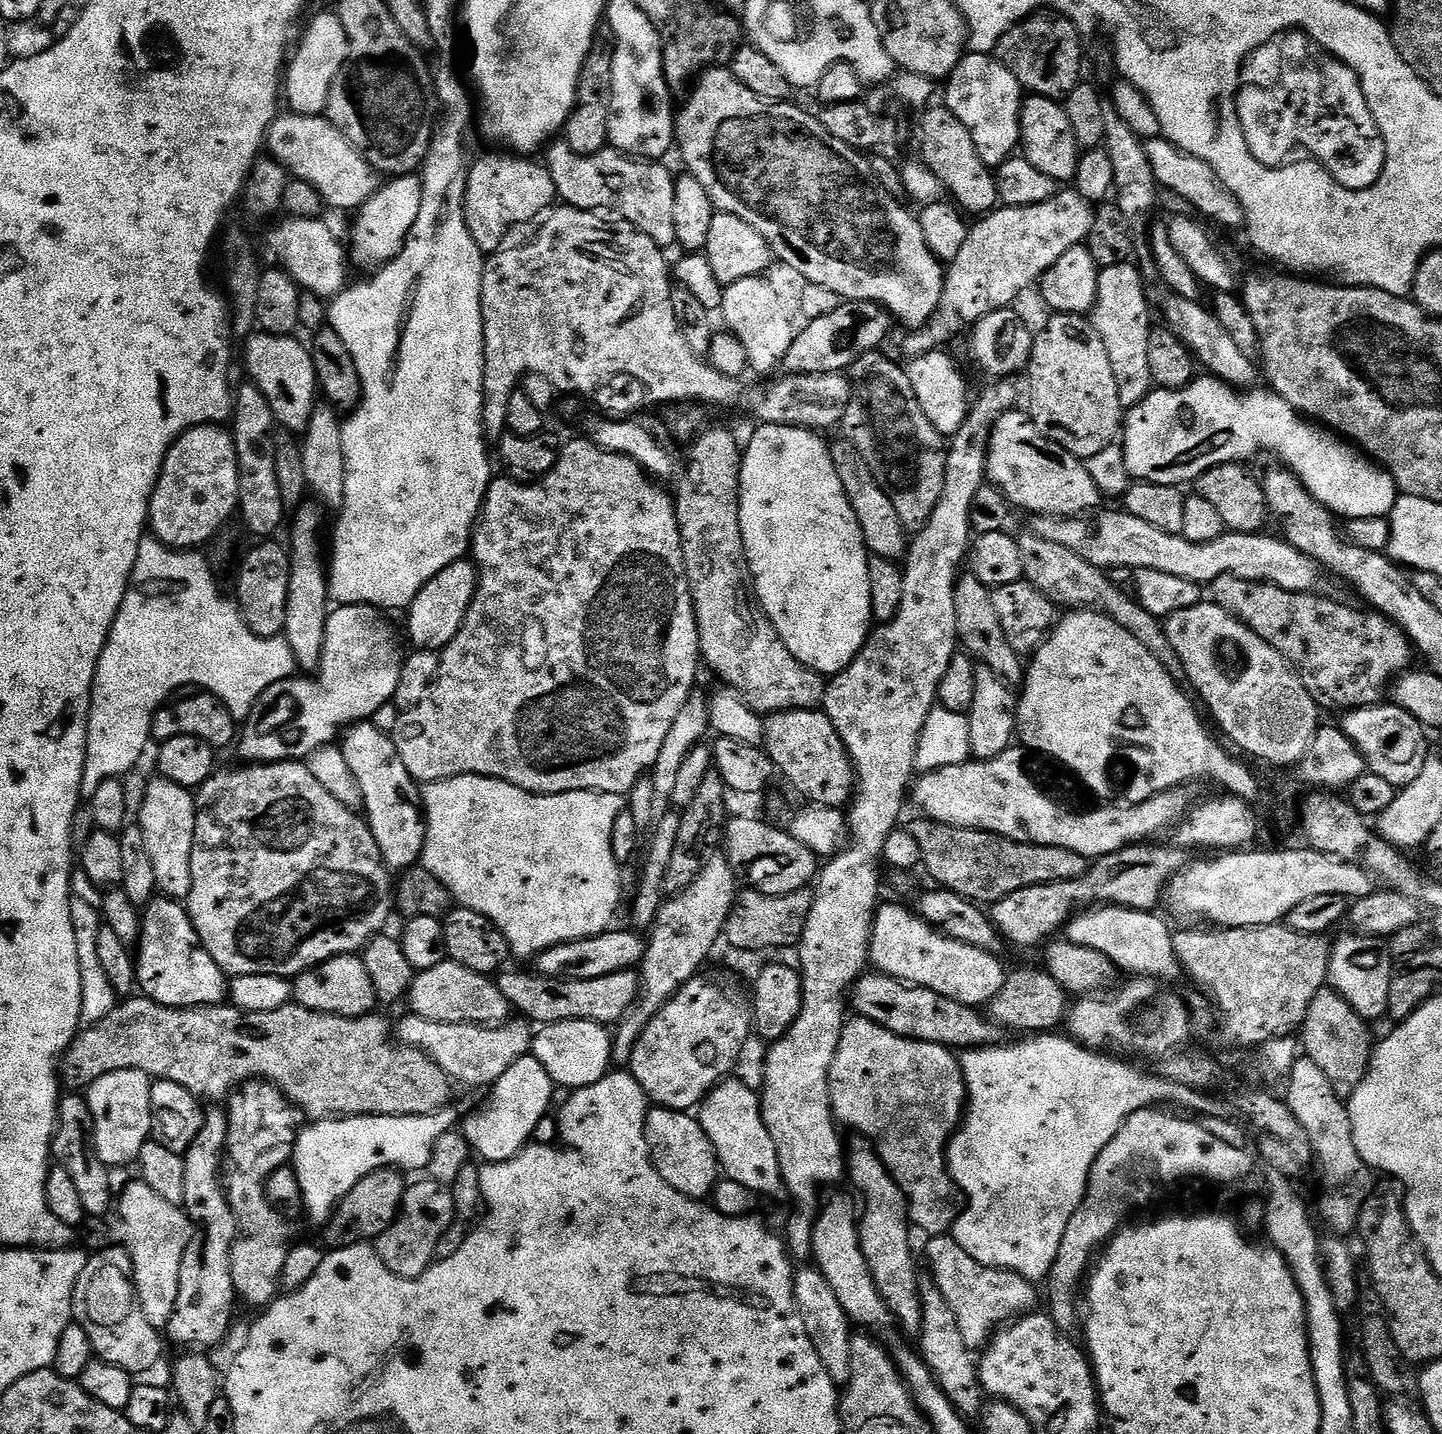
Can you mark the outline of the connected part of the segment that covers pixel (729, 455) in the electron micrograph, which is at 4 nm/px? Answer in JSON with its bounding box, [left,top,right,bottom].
[674,427,825,714]

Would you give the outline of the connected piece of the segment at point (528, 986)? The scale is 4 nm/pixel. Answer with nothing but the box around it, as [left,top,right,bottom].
[498,970,638,1026]

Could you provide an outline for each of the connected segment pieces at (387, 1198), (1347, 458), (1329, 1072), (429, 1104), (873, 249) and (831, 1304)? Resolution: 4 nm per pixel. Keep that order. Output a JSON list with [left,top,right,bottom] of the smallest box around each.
[[323,1168,405,1249],[1122,374,1398,521],[1302,986,1374,1098],[62,998,454,1122],[674,66,946,330],[792,1266,854,1382]]

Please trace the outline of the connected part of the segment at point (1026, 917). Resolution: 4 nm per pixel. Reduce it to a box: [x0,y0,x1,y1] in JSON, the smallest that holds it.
[990,842,1186,948]

